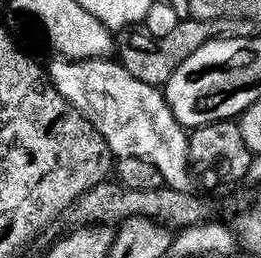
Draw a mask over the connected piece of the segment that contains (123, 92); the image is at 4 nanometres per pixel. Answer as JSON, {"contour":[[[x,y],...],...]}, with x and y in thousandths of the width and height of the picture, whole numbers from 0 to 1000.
{"contour":[[[356,225],[349,240],[207,236],[222,240],[184,256],[192,314],[207,322],[230,372],[245,372],[245,388],[272,395],[360,484],[368,512],[383,512],[383,527],[398,527],[421,593],[437,601],[441,616],[567,620],[582,636],[598,636],[625,709],[648,733],[705,752],[732,748],[728,519],[678,473],[674,450],[659,450],[651,407],[636,399],[636,368],[609,337],[552,326],[552,310],[521,310],[521,295],[506,295],[506,279],[490,279],[448,233]]]}

